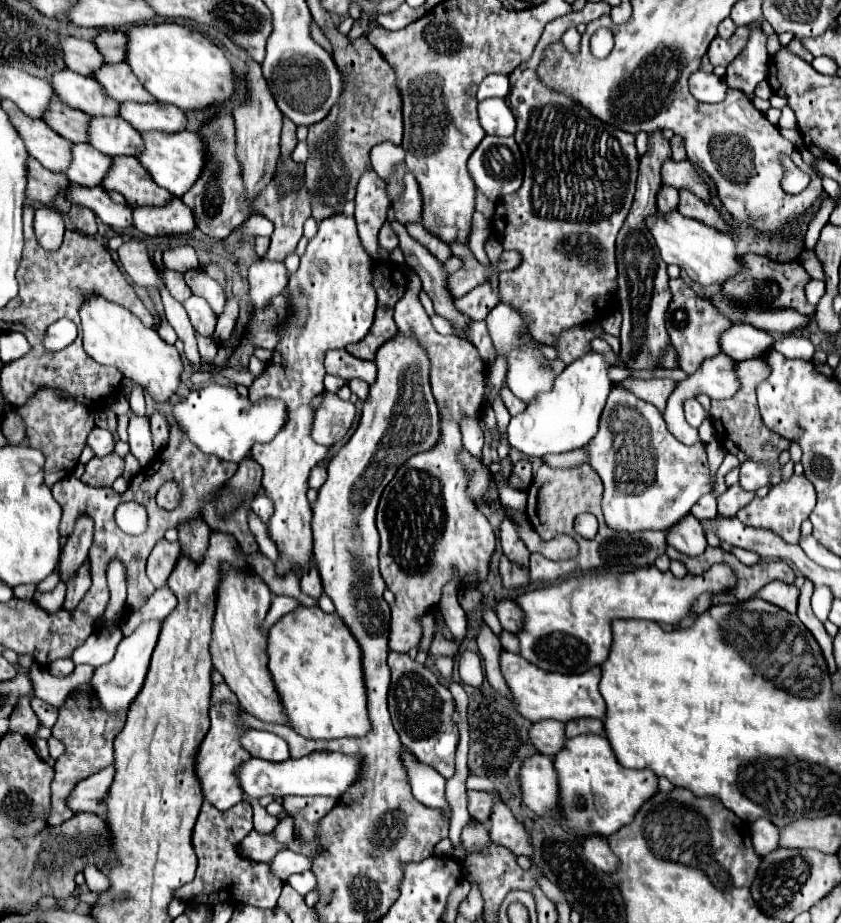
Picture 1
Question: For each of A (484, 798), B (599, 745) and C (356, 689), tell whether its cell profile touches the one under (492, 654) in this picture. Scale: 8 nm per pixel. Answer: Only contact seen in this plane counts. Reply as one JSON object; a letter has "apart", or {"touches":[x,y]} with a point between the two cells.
{"A":"apart","B":"apart","C":"apart"}

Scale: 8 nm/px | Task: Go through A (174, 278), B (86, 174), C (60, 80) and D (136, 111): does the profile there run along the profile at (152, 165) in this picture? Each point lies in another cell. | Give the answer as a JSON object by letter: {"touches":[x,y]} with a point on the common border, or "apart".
{"A":"apart","B":"apart","C":"apart","D":{"touches":[162,131]}}

